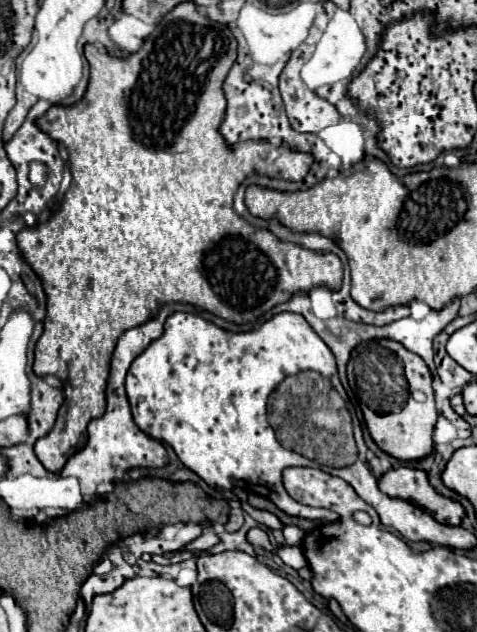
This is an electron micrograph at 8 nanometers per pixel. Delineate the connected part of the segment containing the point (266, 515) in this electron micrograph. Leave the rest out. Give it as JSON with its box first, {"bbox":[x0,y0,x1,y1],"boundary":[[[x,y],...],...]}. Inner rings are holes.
{"bbox":[243,505,283,529],"boundary":[[[243,505],[243,509],[259,523],[259,525],[263,525],[263,527],[267,527],[267,529],[281,529],[283,525],[281,525],[281,521],[273,515],[273,513],[269,513],[269,511],[261,511],[261,509],[253,509],[251,505]]]}

